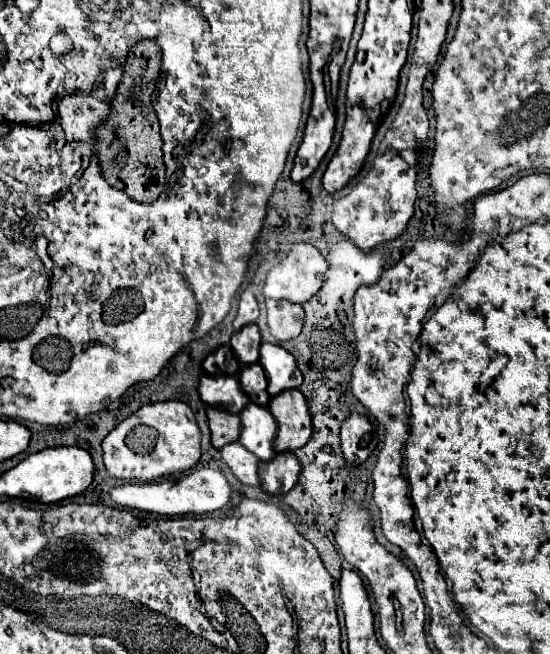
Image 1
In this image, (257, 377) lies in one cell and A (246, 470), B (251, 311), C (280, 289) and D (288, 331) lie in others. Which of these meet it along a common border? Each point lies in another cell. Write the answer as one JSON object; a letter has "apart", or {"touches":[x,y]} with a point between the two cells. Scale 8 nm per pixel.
{"A":"apart","B":"apart","C":"apart","D":"apart"}

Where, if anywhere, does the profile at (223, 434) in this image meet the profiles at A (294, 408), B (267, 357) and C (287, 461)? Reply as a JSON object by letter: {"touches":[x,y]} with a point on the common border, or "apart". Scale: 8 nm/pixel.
{"A":"apart","B":"apart","C":"apart"}

